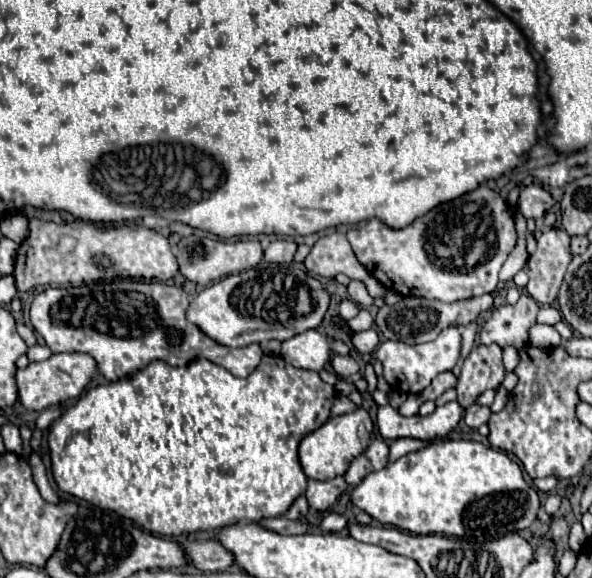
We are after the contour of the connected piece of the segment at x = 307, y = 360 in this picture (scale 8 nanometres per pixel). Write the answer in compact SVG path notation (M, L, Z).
M304 331L282 343L282 357L294 367L318 373L328 365L332 353L326 337L318 331Z

